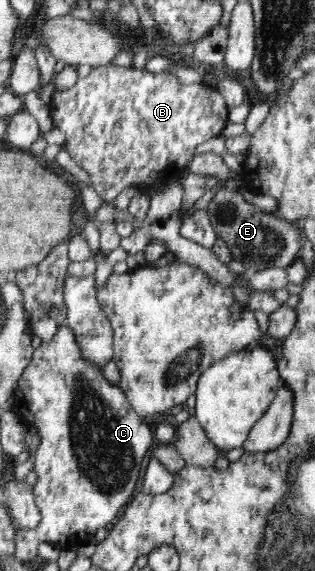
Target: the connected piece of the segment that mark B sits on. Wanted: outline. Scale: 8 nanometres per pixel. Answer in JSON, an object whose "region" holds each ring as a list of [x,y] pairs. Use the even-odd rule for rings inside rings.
{"region":[[[133,66],[94,69],[87,77],[79,79],[74,87],[56,90],[48,106],[54,127],[64,131],[64,149],[88,172],[92,186],[104,205],[112,205],[113,199],[126,187],[174,183],[192,161],[194,149],[223,133],[229,122],[226,100],[215,87],[203,83],[184,85],[171,73],[150,73],[145,68]]]}

